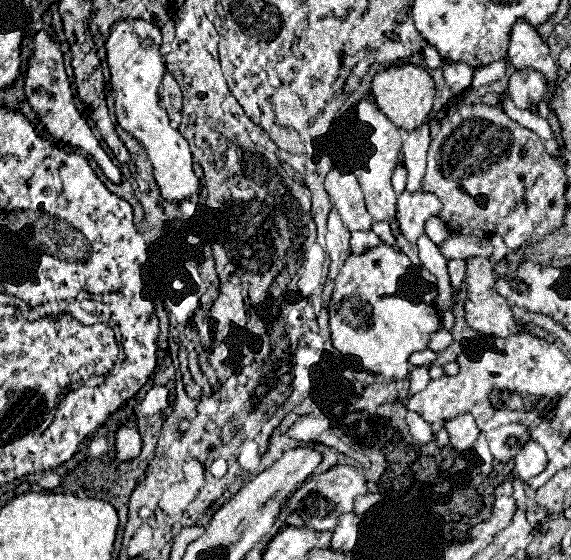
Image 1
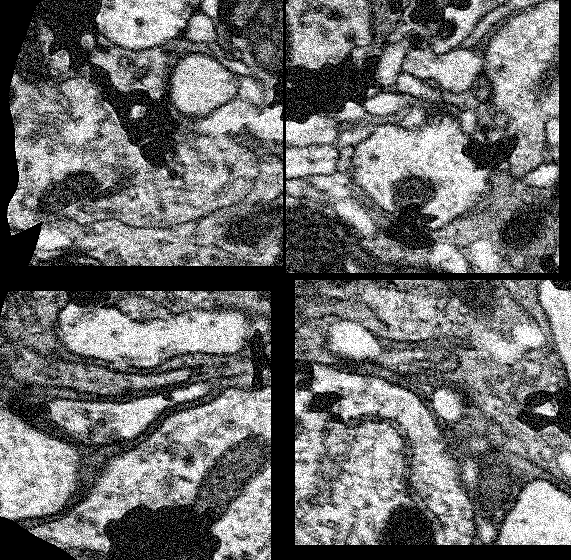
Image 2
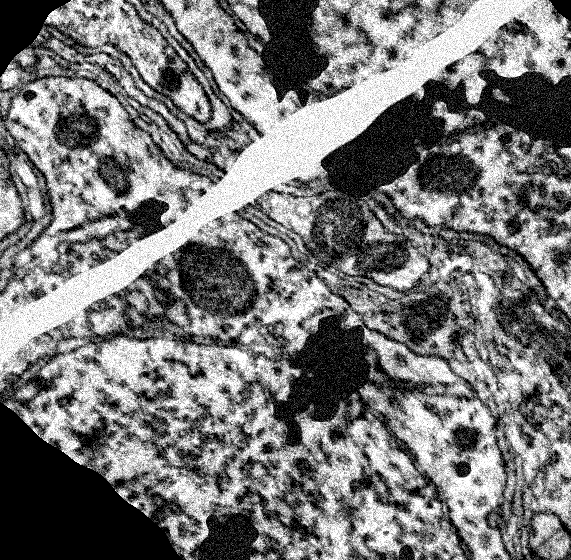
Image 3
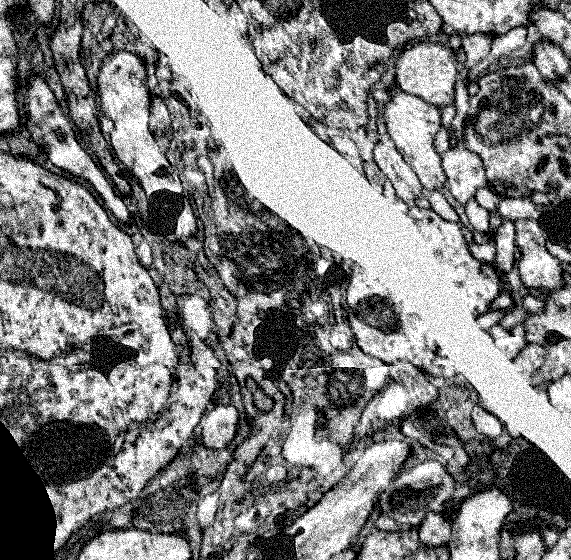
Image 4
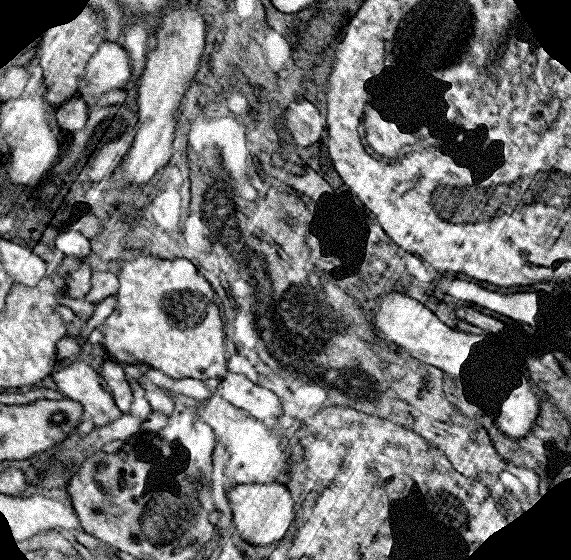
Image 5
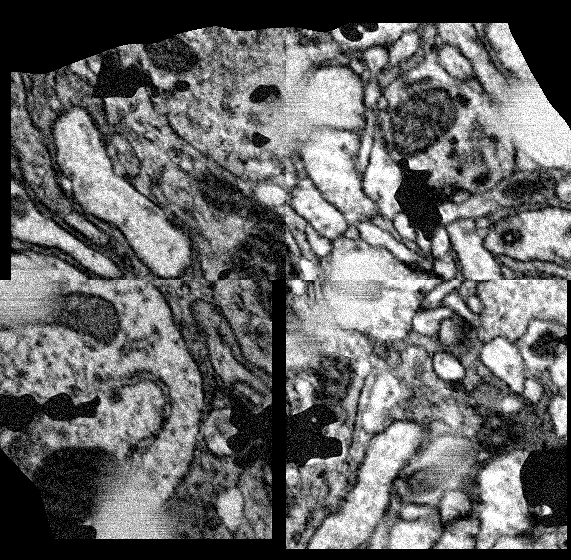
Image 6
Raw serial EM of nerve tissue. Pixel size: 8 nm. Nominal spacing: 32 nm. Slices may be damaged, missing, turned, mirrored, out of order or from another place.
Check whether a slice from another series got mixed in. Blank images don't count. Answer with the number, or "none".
3

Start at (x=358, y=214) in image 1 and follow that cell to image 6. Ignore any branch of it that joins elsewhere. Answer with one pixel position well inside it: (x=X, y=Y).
(x=311, y=204)

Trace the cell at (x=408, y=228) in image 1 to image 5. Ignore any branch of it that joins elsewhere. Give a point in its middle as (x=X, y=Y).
(x=192, y=439)

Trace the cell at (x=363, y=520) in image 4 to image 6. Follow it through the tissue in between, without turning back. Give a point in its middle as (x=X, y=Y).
(x=347, y=530)

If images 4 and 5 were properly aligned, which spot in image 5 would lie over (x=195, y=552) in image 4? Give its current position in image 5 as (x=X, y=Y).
(x=269, y=6)

